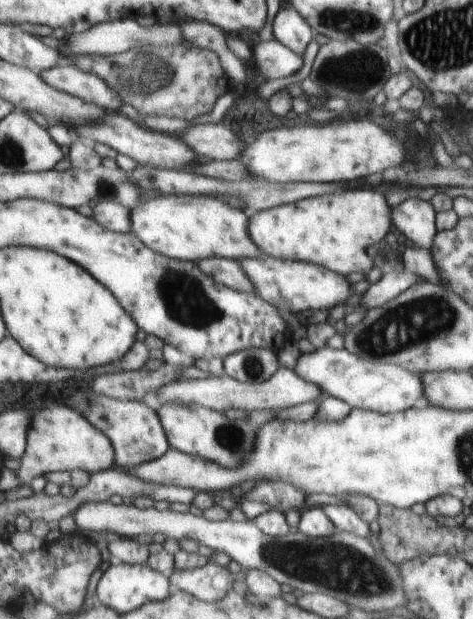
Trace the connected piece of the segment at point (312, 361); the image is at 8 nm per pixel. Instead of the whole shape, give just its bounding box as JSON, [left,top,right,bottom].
[292,348,422,414]

